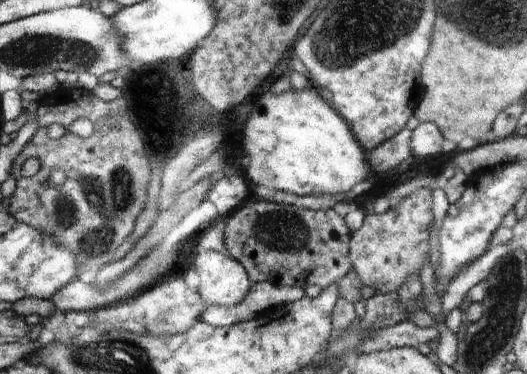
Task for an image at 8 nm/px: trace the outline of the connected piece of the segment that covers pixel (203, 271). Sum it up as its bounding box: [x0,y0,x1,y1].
[196,251,253,308]

